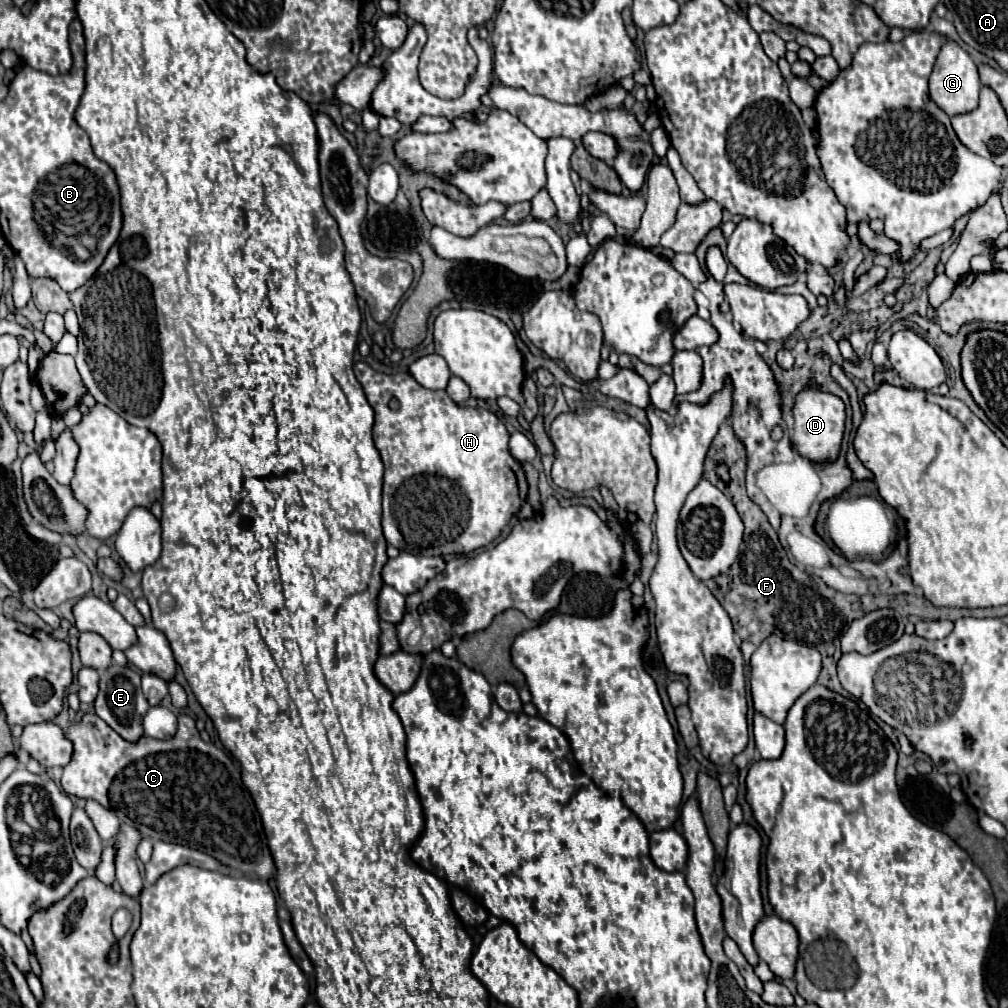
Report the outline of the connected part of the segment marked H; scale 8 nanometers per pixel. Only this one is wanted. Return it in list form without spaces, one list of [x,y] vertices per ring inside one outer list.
[[[356,363],[354,365],[354,373],[356,373],[356,379],[360,381],[364,393],[366,393],[366,399],[368,403],[372,405],[374,409],[374,415],[376,415],[376,423],[374,423],[374,443],[376,443],[376,449],[380,451],[380,457],[382,457],[382,463],[384,463],[384,491],[382,491],[382,531],[384,531],[384,537],[390,545],[394,545],[396,549],[404,551],[404,553],[412,553],[412,555],[426,555],[426,557],[442,557],[442,555],[464,555],[464,553],[470,553],[478,547],[484,547],[488,545],[492,539],[496,539],[502,531],[502,527],[512,519],[512,515],[520,509],[520,505],[524,503],[526,499],[526,489],[520,487],[520,483],[526,483],[526,477],[524,477],[524,471],[522,471],[522,465],[510,455],[510,449],[508,449],[508,431],[504,427],[504,423],[490,411],[486,409],[480,409],[480,407],[466,407],[466,405],[458,405],[454,403],[446,391],[430,391],[426,387],[422,387],[420,383],[414,381],[414,377],[410,373],[392,373],[392,375],[386,375],[386,373],[378,373],[374,371],[372,367],[368,367],[366,363]]]

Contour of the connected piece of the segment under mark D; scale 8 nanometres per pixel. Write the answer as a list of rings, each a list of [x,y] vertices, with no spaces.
[[[806,389],[798,395],[794,405],[794,427],[792,427],[792,447],[806,459],[830,461],[838,457],[842,431],[844,431],[844,403],[838,397],[820,393],[818,389]]]

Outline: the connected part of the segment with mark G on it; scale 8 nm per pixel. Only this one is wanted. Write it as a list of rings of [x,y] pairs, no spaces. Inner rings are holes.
[[[946,41],[940,49],[934,71],[930,75],[930,97],[932,97],[932,101],[948,117],[956,117],[956,115],[970,113],[978,107],[978,91],[980,91],[980,81],[978,81],[978,69],[976,69],[974,61],[970,59],[970,55],[960,45],[956,45],[954,41]]]

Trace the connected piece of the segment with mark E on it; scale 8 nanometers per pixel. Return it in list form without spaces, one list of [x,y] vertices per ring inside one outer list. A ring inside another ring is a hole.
[[[112,663],[108,669],[100,671],[100,691],[94,701],[94,711],[100,719],[104,719],[116,733],[120,733],[126,741],[138,741],[142,737],[142,717],[150,709],[142,687],[140,687],[140,673],[132,667],[122,667]]]

